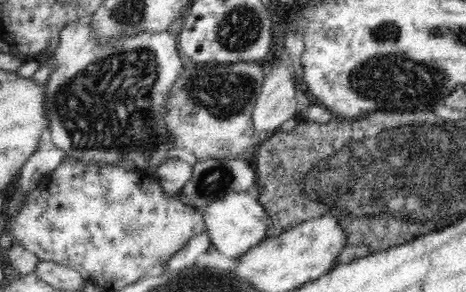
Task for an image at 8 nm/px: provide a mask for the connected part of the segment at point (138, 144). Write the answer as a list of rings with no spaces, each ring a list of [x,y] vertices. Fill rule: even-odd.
[[[89,18],[73,21],[73,23],[66,25],[66,27],[60,31],[59,43],[50,56],[52,58],[49,59],[49,66],[53,66],[55,71],[51,73],[46,84],[47,91],[45,91],[45,108],[47,108],[49,135],[53,135],[52,143],[61,149],[67,158],[73,158],[81,162],[95,163],[97,165],[109,165],[114,161],[129,159],[129,162],[136,165],[137,170],[145,170],[156,168],[161,162],[168,160],[171,157],[169,153],[171,153],[172,149],[176,148],[173,146],[173,138],[169,136],[167,126],[164,125],[167,110],[163,109],[163,105],[165,105],[165,93],[171,93],[171,91],[173,91],[173,85],[175,85],[175,81],[179,79],[179,73],[181,73],[181,69],[183,69],[177,44],[178,36],[168,31],[137,33],[137,35],[131,35],[131,37],[123,37],[121,41],[98,41],[98,37],[94,35],[94,31],[92,31],[92,27],[90,26]],[[153,83],[159,83],[159,91],[151,91]]]

